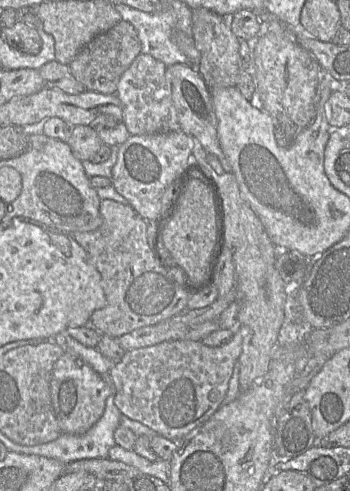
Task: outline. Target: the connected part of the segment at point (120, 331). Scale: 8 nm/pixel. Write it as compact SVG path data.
M111 199L100 201L99 213L103 218L99 228L71 235L87 253L89 263L100 273L106 297L105 307L92 313L89 325L101 335L118 338L188 310L189 298L200 290L191 286L182 268L159 260L153 242L148 242L146 220L130 205Z

